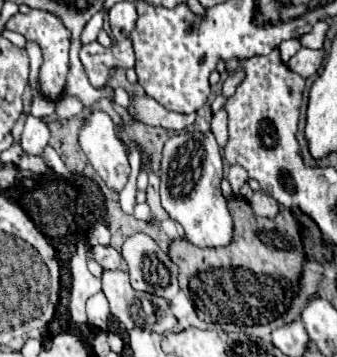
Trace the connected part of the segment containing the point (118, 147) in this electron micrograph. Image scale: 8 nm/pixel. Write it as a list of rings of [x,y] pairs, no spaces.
[[[97,109],[81,121],[79,145],[101,179],[113,191],[121,191],[129,179],[129,161],[107,113]]]

